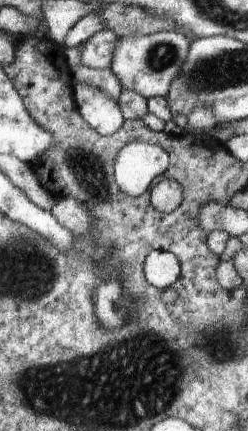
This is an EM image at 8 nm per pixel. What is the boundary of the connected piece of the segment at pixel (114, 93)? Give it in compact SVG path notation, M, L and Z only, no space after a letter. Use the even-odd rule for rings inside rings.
M82 66L70 67L72 73L72 85L76 87L78 83L86 83L92 89L98 89L104 95L110 95L110 99L118 101L118 97L122 93L122 87L118 83L118 77L106 69L85 68Z

